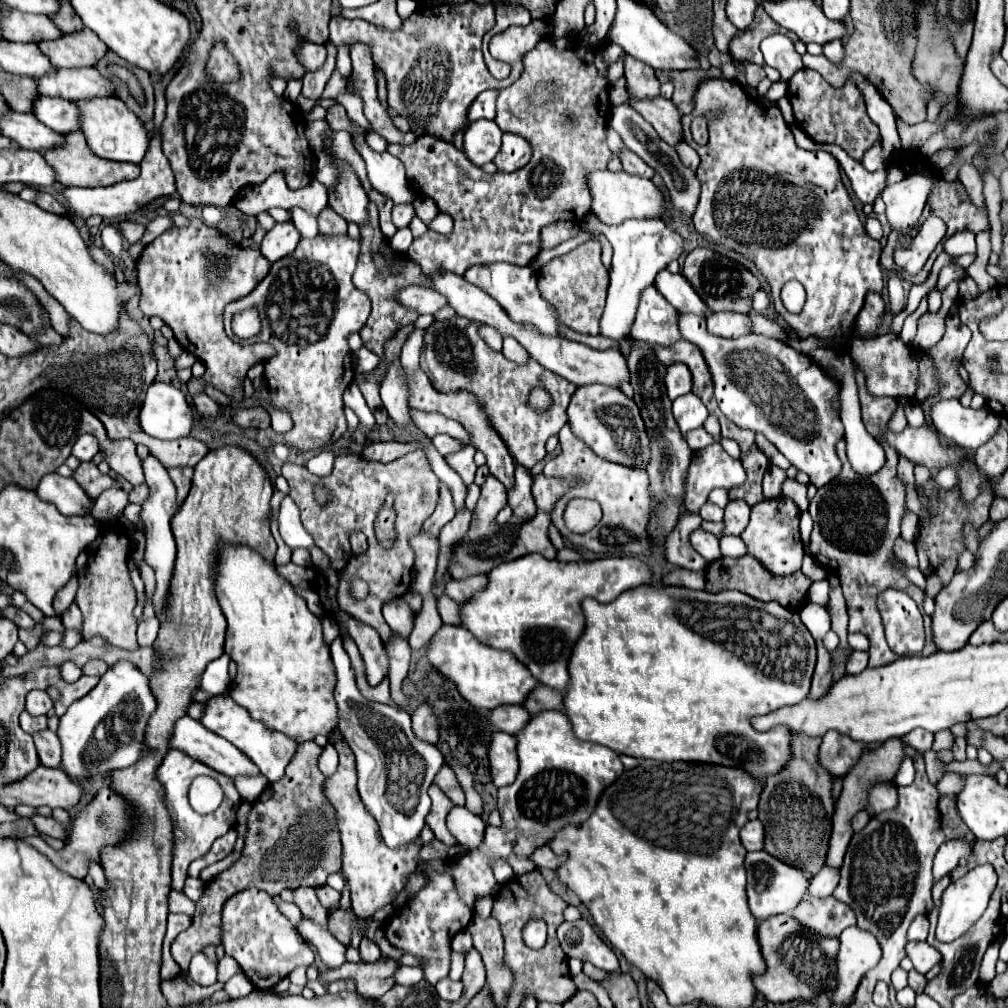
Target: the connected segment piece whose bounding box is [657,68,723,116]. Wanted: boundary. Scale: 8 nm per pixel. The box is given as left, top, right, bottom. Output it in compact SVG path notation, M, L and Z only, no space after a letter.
M711 68L709 72L703 72L703 70L671 70L671 72L657 70L657 78L661 82L673 80L673 84L675 84L673 102L683 116L690 114L694 108L693 98L697 94L697 86L709 78L723 78L723 72L719 68Z

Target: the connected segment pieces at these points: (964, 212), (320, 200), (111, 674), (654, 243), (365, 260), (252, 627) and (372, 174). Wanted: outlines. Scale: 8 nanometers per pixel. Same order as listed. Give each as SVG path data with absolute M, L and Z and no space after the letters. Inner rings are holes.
M939 182L933 190L931 196L927 198L919 223L910 232L909 237L913 238L919 226L931 214L939 216L945 222L947 230L945 240L955 232L955 230L969 230L973 234L981 232L987 228L987 212L979 210L971 204L965 188L961 182Z
M279 170L269 176L263 184L243 188L233 204L247 216L257 216L271 208L291 210L293 206L299 206L311 214L319 214L327 206L327 188L323 186L323 194L317 194L317 204L303 204L305 200L307 194L293 192L287 188L284 174Z
M115 664L115 668L109 668L99 684L87 694L83 696L81 700L73 702L69 706L69 710L61 716L61 722L59 722L59 730L57 730L57 736L61 740L61 768L67 772L67 776L73 780L73 782L79 782L79 780L89 780L89 778L97 778L97 776L105 776L107 772L113 772L113 770L121 770L121 768L127 768L131 764L135 764L145 752L147 752L147 742L145 742L145 728L147 728L147 722L149 722L149 716L155 712L157 708L157 700L149 688L149 680L147 676L143 676L141 672L135 672L135 668L131 668L131 664ZM129 696L133 696L137 702L141 702L141 712L137 716L137 722L133 726L133 742L131 744L121 744L109 758L105 760L97 760L97 758L89 758L85 754L87 750L87 744L91 742L93 738L93 730L95 726L121 702L121 700L127 700Z
M592 214L581 223L581 227L588 227L588 229L595 234L603 234L611 246L613 246L613 262L611 262L611 270L609 270L609 292L607 292L607 306L605 306L605 312L603 312L603 318L601 318L601 334L603 336L609 336L617 342L621 342L623 338L629 336L629 328L633 324L633 318L635 318L635 308L637 308L637 300L639 300L639 292L647 286L653 284L655 276L659 270L667 268L667 264L671 260L677 260L681 254L683 254L683 238L673 230L669 228L669 224L663 220L663 218L643 218L643 220L627 220L623 224L617 224L617 226L608 226L601 221L594 218Z
M369 204L369 216L371 216L371 224L367 224L367 228L361 228L361 252L359 252L359 262L357 262L357 268L353 274L353 284L355 284L355 288L359 288L361 292L365 292L369 296L371 306L373 306L367 324L359 332L363 338L363 346L369 348L371 352L375 352L381 360L385 360L385 342L389 338L393 338L395 332L401 330L403 326L413 324L415 318L419 316L417 312L401 308L401 304L395 300L395 292L399 292L399 288L403 288L403 286L423 284L423 274L421 274L421 268L415 262L411 262L409 258L403 260L403 264L411 264L411 268L407 268L407 280L395 280L393 276L383 276L383 272L375 272L375 268L371 268L371 244L375 244L375 240L387 242L387 238L379 232L379 218L377 218L375 204Z
M225 544L219 552L215 592L227 618L225 654L237 662L237 678L231 682L229 696L247 708L253 720L267 724L267 728L275 732L283 732L297 744L313 740L317 734L329 736L337 728L337 708L333 700L335 668L331 664L329 646L323 642L321 620L307 608L295 588L283 580L273 562L241 544Z
M351 122L351 140L355 150L361 154L369 168L369 182L377 192L389 196L395 204L399 202L413 202L415 200L415 190L407 188L409 182L405 182L405 168L403 162L389 152L379 154L369 148L365 140L367 132L357 124Z

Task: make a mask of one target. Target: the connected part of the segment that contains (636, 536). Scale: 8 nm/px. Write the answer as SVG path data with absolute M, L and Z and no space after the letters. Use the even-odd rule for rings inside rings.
M565 424L561 428L559 442L561 442L561 454L551 458L545 464L543 474L547 478L563 478L563 480L577 482L573 488L569 488L557 500L555 508L551 510L551 522L557 526L561 536L567 538L571 544L593 550L593 552L611 554L611 556L633 556L633 554L641 556L643 548L647 548L645 526L647 526L647 516L651 514L651 498L647 496L647 472L643 468L615 464L615 462L609 462L609 460L597 456L595 452L591 452L591 448L587 448L585 442L581 442L571 432L569 424ZM573 498L599 500L599 504L603 508L601 522L585 534L573 534L563 524L563 510L565 510L567 502Z

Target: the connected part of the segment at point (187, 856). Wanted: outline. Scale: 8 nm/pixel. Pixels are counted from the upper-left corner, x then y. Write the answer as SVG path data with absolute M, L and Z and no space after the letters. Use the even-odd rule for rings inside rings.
M169 750L167 756L163 758L161 766L157 768L157 780L161 782L161 786L165 790L165 804L167 804L171 822L173 822L173 864L171 864L171 878L173 878L173 882L171 882L171 888L181 892L183 890L183 882L187 878L189 864L195 858L203 856L219 836L227 834L235 826L235 812L237 812L239 804L241 804L241 796L235 790L233 780L229 776L223 776L223 774L207 768L205 764L199 764L199 762L183 756L183 752L175 752L175 750ZM199 774L207 774L207 776L213 776L215 780L219 780L219 784L221 784L221 788L225 792L225 800L221 802L221 806L215 812L205 814L205 816L201 816L195 810L191 810L191 806L187 802L189 784Z

